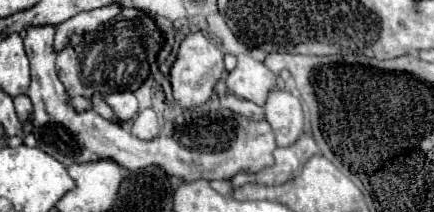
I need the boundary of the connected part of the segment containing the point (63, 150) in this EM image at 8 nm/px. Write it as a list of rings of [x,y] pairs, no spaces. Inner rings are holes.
[[[31,26],[31,30],[25,30],[25,52],[27,52],[29,62],[31,62],[31,86],[29,86],[27,96],[33,102],[33,114],[35,114],[33,116],[33,136],[37,138],[39,148],[45,154],[51,154],[53,158],[57,158],[65,166],[95,162],[95,160],[103,160],[103,158],[123,166],[125,170],[141,170],[141,168],[147,168],[147,166],[159,166],[169,176],[177,176],[177,178],[183,178],[187,182],[199,180],[199,178],[229,180],[239,172],[253,172],[255,174],[255,172],[259,172],[267,166],[273,166],[273,150],[275,150],[277,144],[275,144],[275,136],[273,136],[269,122],[267,120],[255,122],[255,120],[241,116],[241,114],[235,114],[227,108],[199,106],[195,110],[183,110],[183,114],[179,114],[175,120],[165,122],[161,126],[159,136],[155,136],[153,140],[139,140],[139,138],[131,136],[125,128],[111,124],[105,118],[99,118],[99,114],[95,114],[95,110],[75,112],[67,104],[65,88],[59,82],[57,72],[55,72],[53,34],[55,34],[53,26]]]

